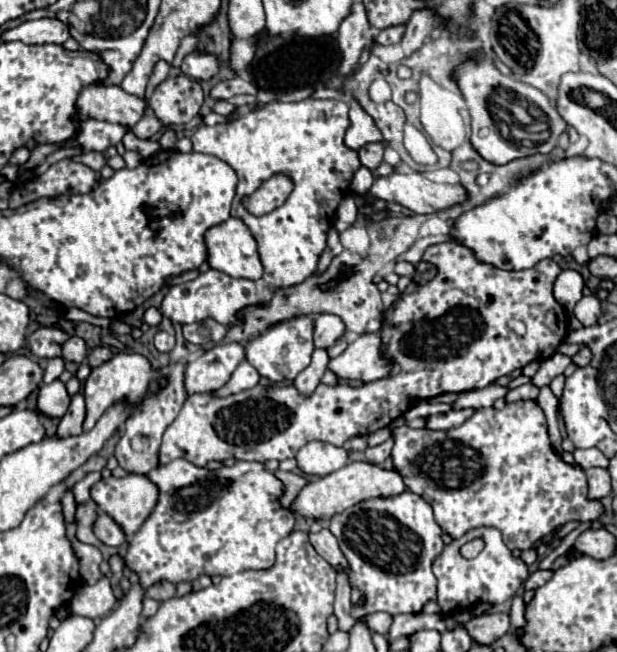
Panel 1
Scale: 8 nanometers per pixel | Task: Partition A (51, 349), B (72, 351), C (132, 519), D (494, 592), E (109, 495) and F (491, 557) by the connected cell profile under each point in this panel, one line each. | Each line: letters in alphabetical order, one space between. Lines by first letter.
A
B
C E
D F

